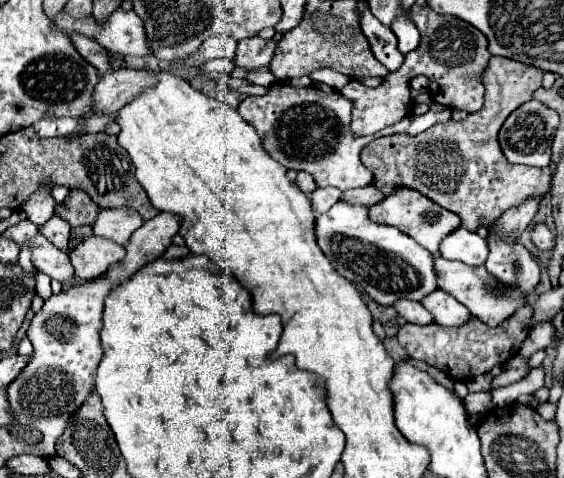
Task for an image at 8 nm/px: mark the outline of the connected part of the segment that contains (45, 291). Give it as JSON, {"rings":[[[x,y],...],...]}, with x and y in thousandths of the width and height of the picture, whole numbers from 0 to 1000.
{"rings":[[[67,571],[67,584],[64,584],[64,613],[82,630],[89,626],[92,617],[92,605],[89,605],[89,579],[78,575],[78,571]]]}

